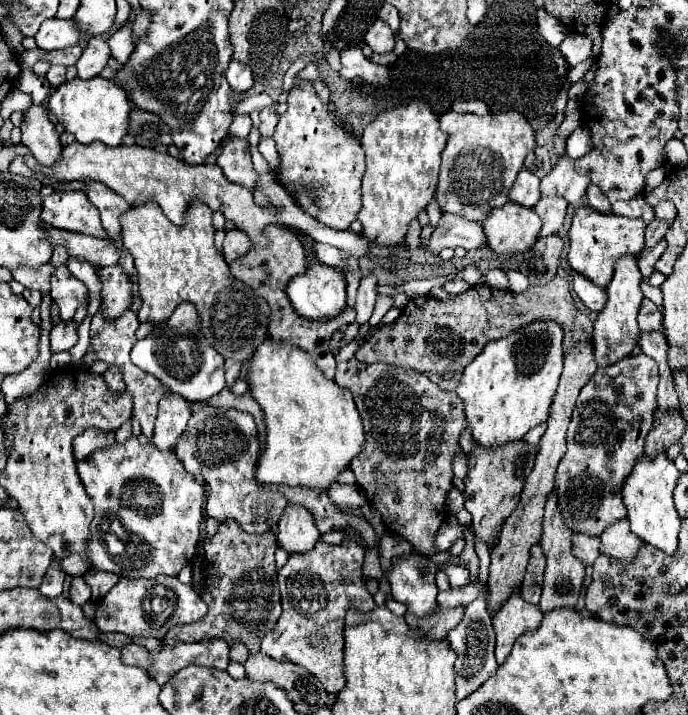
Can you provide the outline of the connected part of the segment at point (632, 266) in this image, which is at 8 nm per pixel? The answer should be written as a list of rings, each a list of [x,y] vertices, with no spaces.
[[[622,256],[622,258],[618,258],[616,264],[614,264],[612,282],[606,288],[608,304],[598,314],[598,318],[594,322],[594,332],[592,332],[594,354],[596,354],[598,366],[614,364],[616,360],[628,356],[632,352],[632,348],[636,346],[638,336],[640,336],[640,330],[638,330],[638,324],[636,324],[636,314],[638,314],[640,302],[644,298],[642,290],[640,290],[640,282],[642,282],[642,272],[638,268],[638,256]]]

